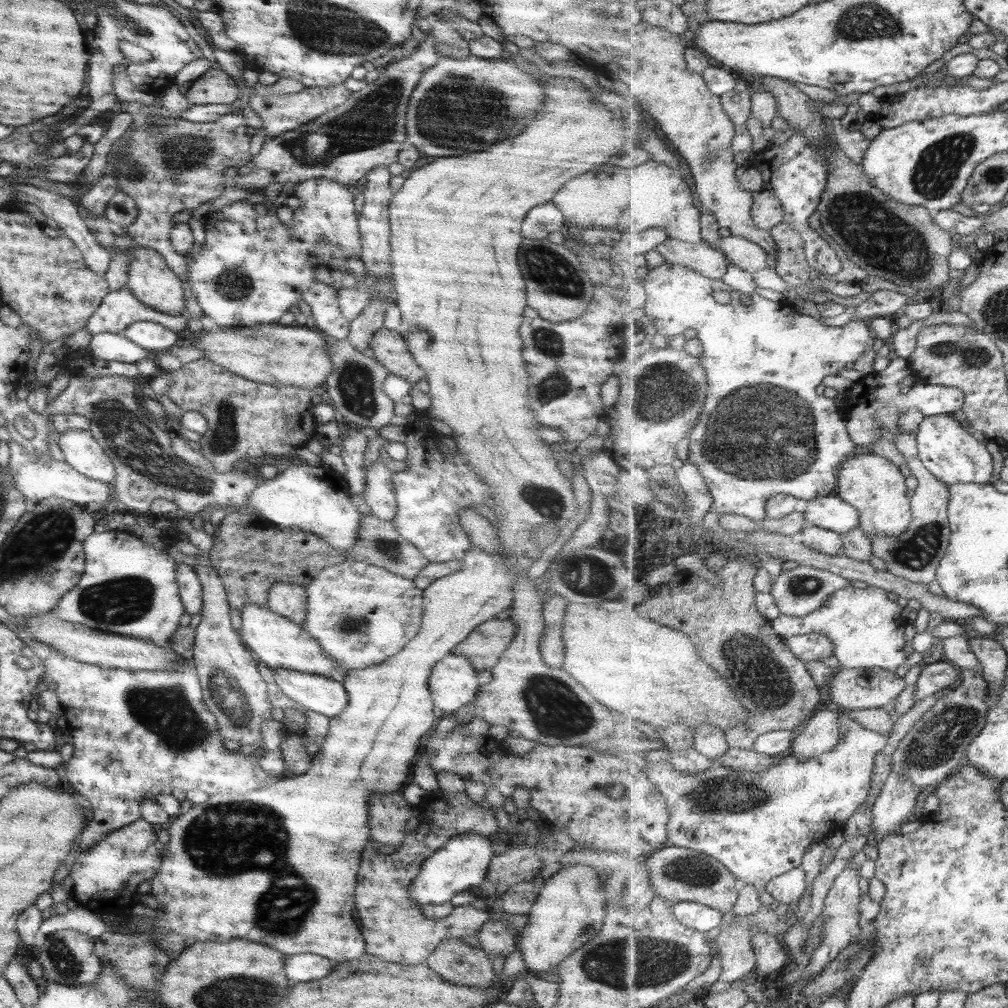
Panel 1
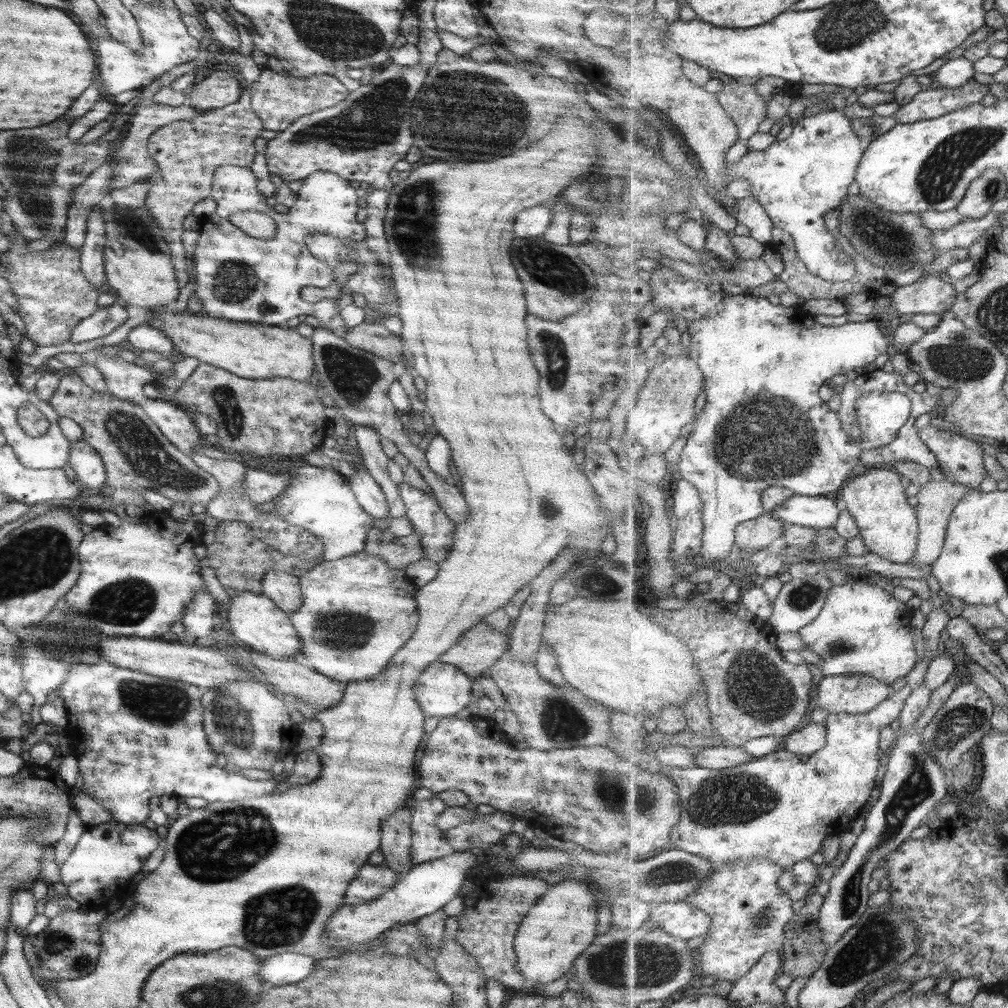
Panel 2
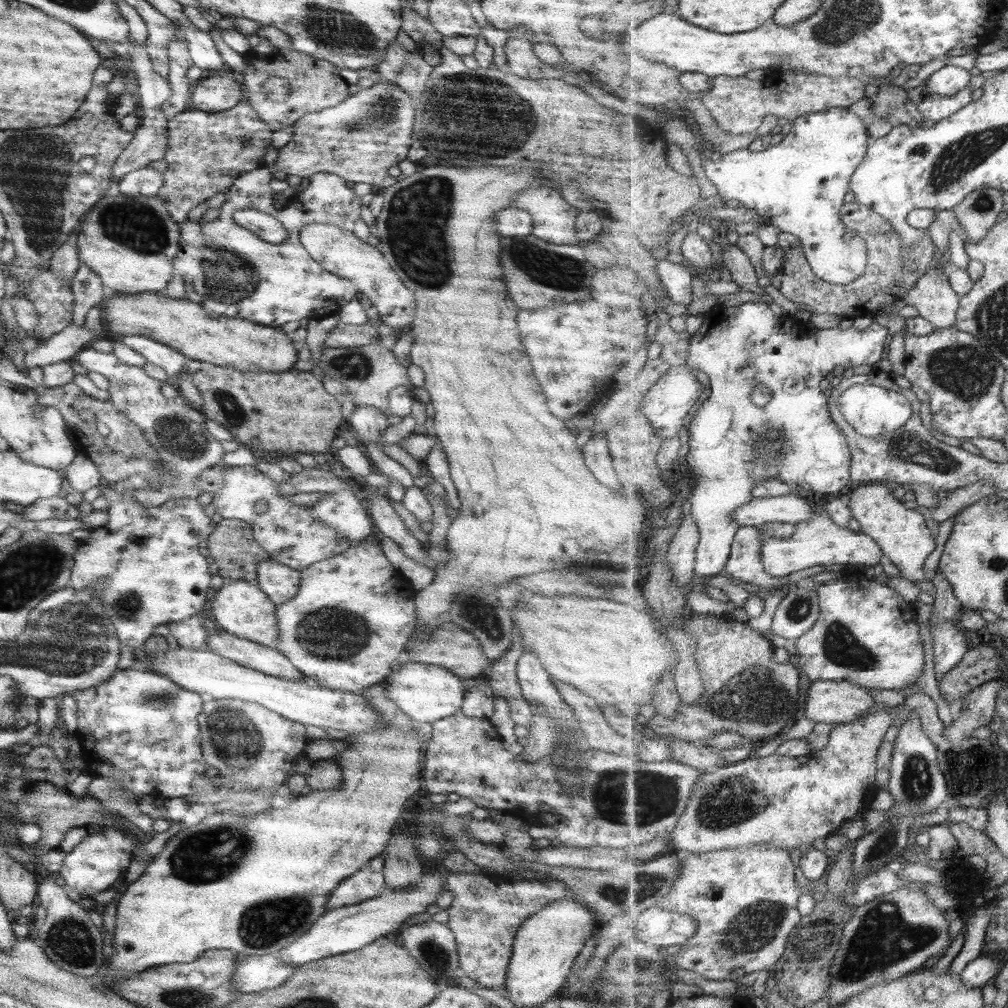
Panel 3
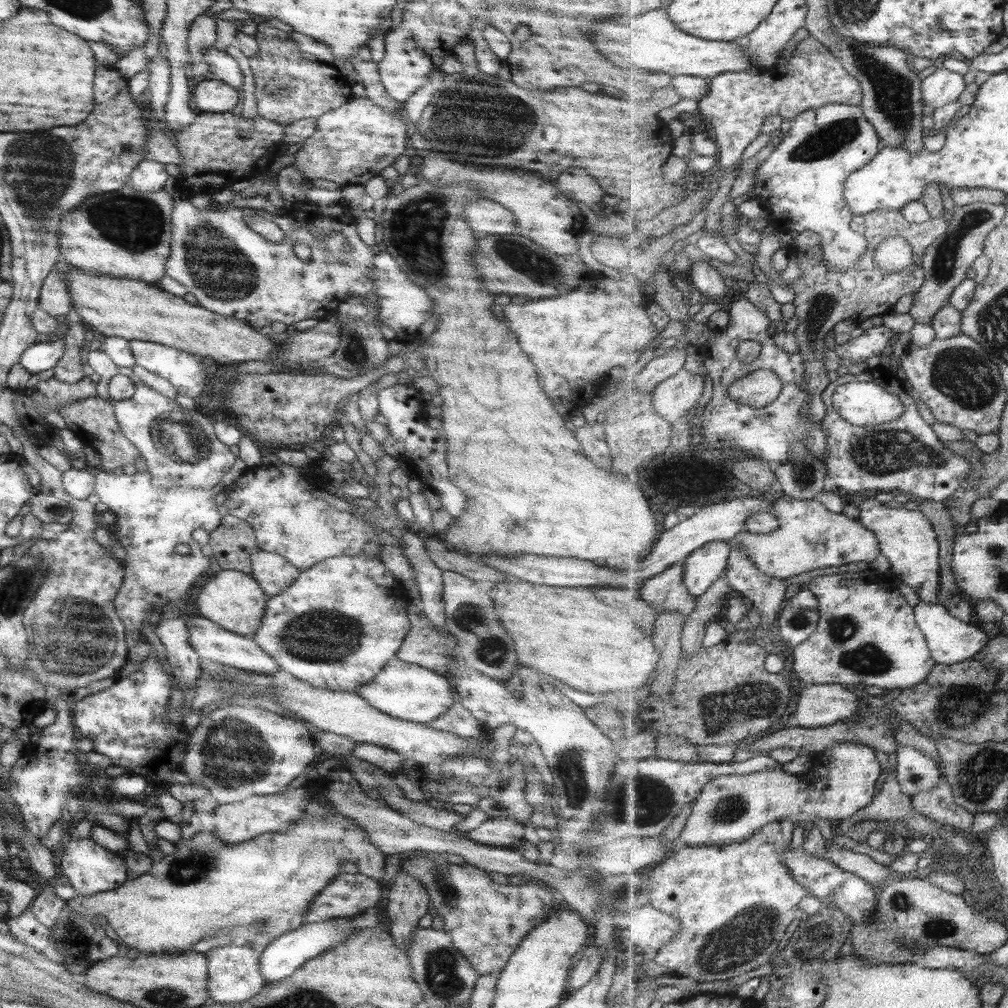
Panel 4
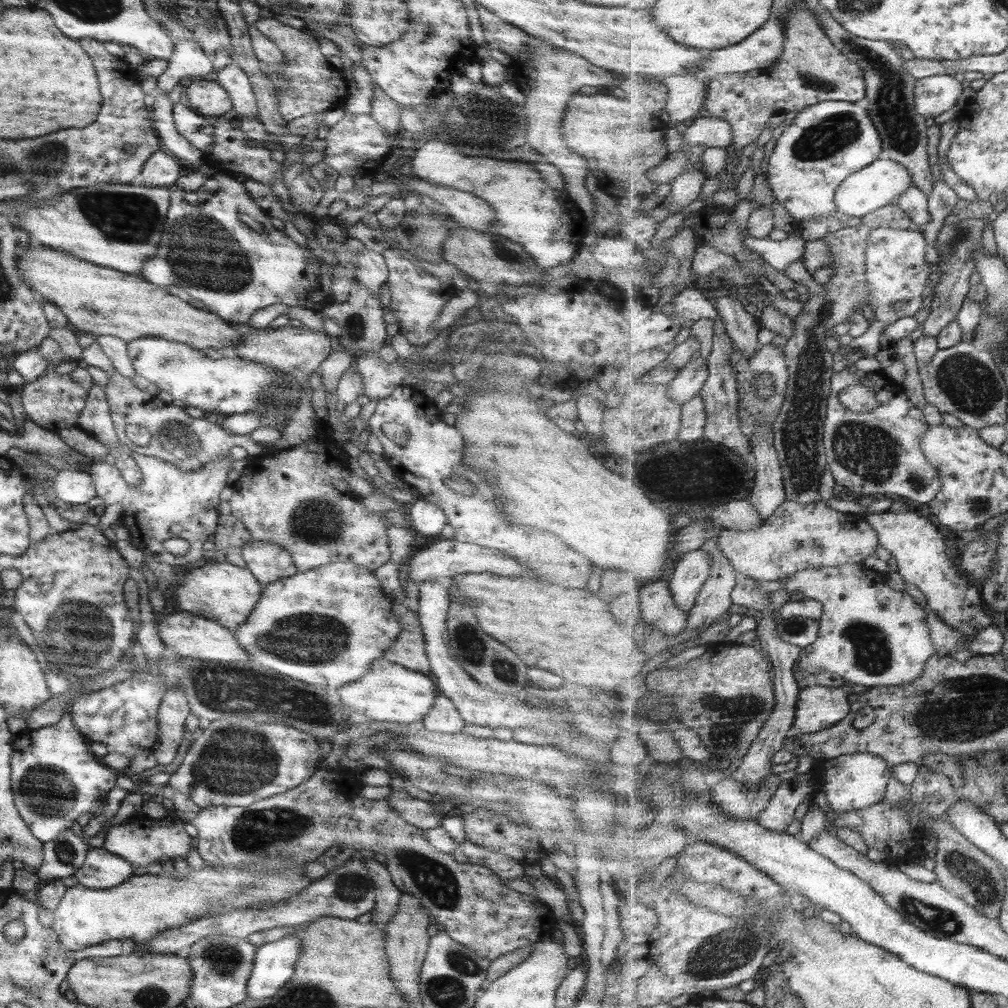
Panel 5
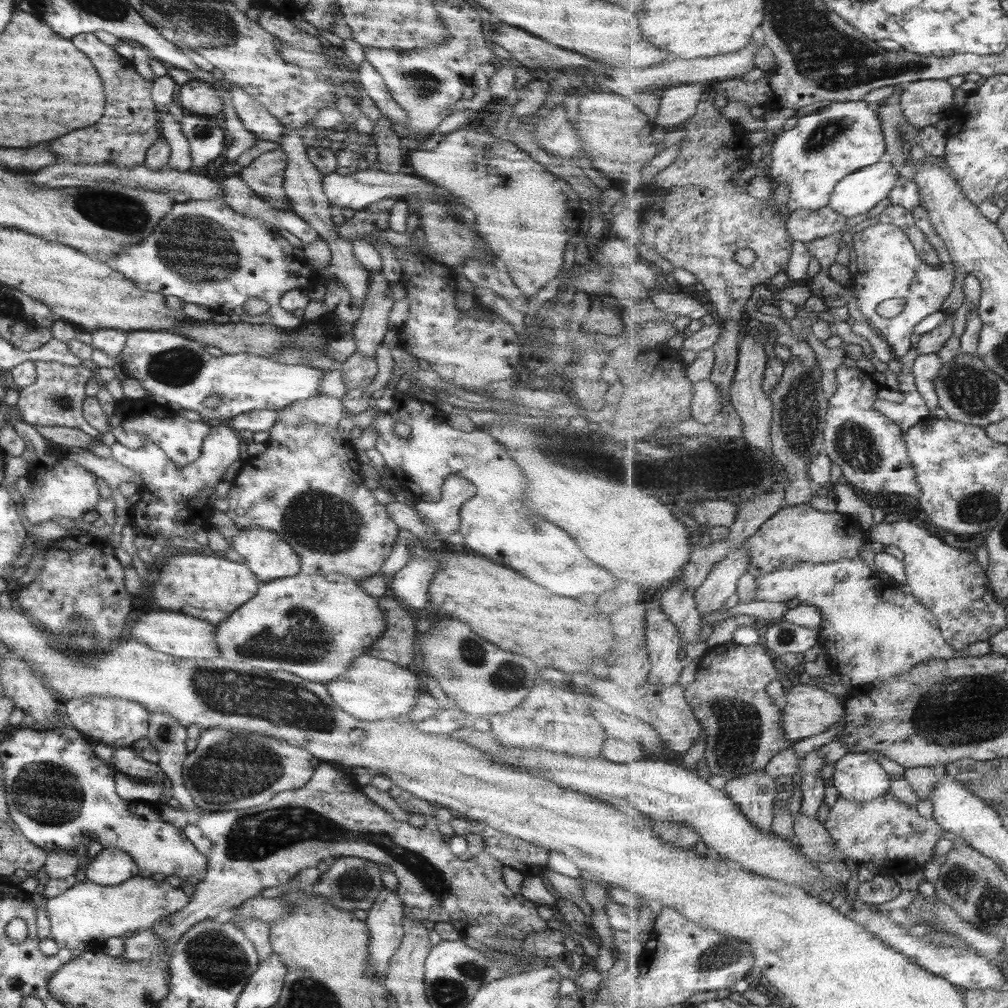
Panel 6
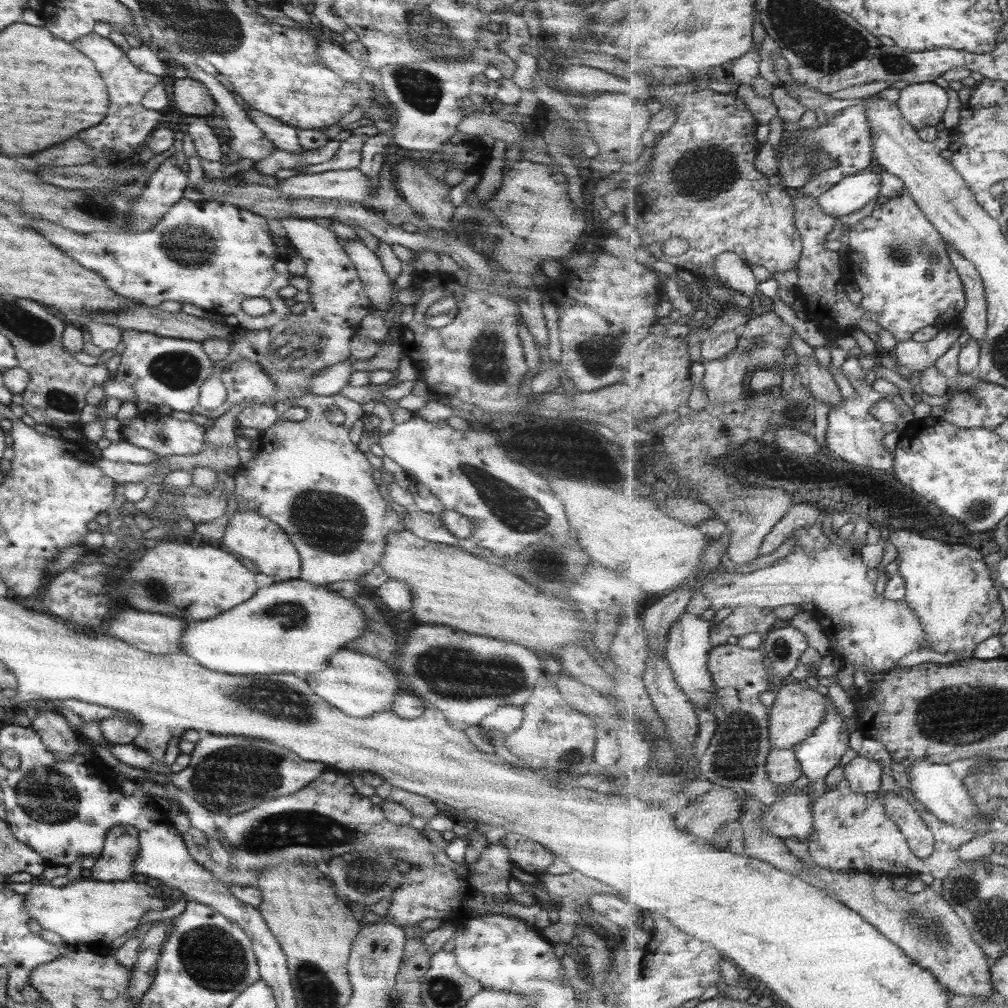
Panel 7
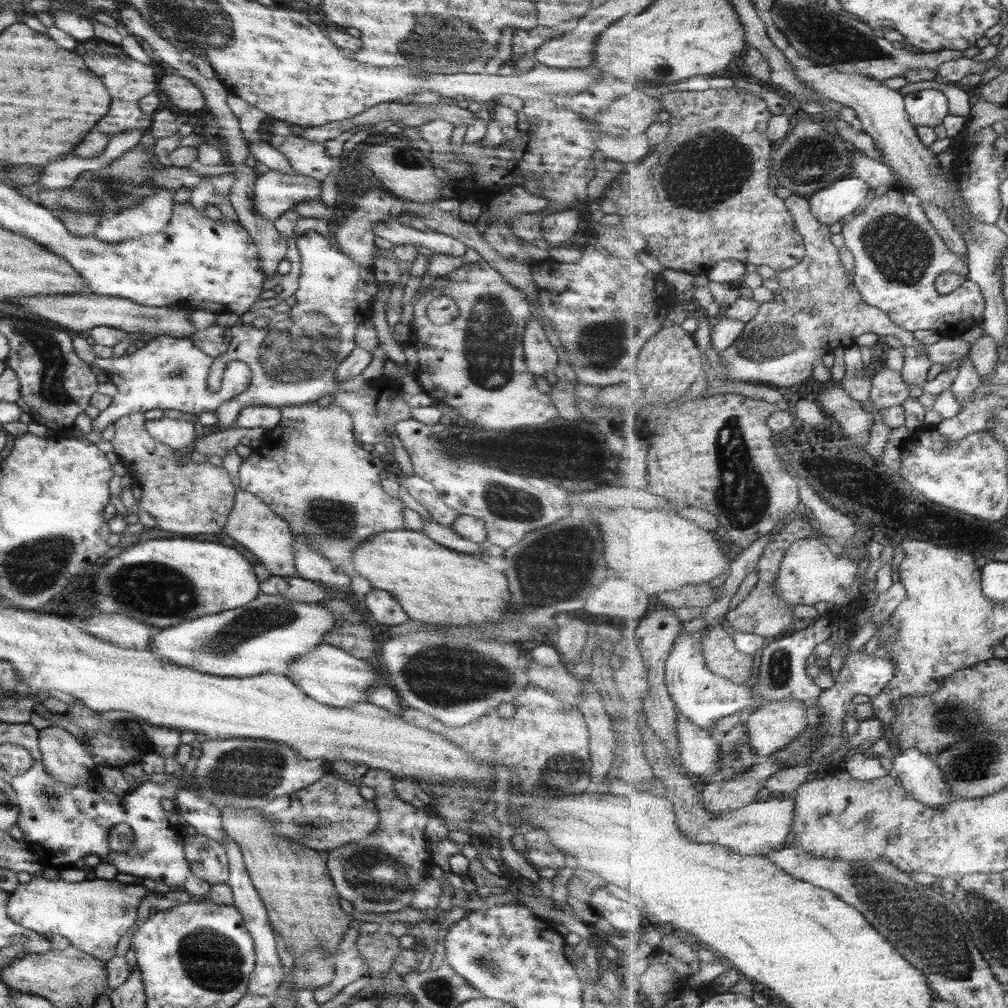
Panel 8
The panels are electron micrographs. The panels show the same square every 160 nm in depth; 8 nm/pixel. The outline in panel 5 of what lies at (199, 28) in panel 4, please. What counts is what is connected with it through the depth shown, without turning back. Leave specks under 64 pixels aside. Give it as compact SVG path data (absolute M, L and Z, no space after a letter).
M192 38L174 43L167 66L155 82L155 90L168 93L178 82L190 83L202 79L213 69L211 60Z

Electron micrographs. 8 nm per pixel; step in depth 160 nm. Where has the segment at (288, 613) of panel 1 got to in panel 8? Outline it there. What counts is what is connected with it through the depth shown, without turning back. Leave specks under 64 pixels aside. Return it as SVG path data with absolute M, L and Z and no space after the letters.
M238 489L234 493L232 509L222 526L223 534L233 540L233 546L241 546L245 556L259 563L269 575L293 577L296 574L292 551L293 535L288 524L279 518L262 500Z

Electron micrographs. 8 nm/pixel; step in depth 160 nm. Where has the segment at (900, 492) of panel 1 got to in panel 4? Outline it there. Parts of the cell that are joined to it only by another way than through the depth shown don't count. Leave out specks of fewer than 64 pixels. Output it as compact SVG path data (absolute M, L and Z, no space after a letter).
M865 498L858 508L860 521L880 540L882 554L889 560L891 570L918 593L921 601L942 604L938 599L940 542L928 516L919 508L907 510L901 504L885 504L875 498Z

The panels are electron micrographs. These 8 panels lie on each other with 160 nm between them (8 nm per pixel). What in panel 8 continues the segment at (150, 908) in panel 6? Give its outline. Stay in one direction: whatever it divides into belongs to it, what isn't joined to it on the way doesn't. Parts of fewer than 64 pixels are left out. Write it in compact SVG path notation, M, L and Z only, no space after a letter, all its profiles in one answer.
M89 876L73 883L60 878L32 878L28 883L18 883L15 890L5 894L8 896L6 913L15 924L40 935L49 932L62 936L71 947L105 962L115 956L117 940L135 922L137 905L148 892L129 884L129 880L103 880Z

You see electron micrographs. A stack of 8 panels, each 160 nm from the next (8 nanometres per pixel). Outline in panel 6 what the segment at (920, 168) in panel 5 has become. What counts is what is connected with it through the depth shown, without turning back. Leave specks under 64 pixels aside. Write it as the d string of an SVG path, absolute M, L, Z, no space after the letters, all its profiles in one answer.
M905 85L893 86L893 94L875 104L875 107L886 137L887 160L900 168L904 164L907 166L912 158L914 146L919 146L916 137L921 129L914 127L904 115L902 94Z

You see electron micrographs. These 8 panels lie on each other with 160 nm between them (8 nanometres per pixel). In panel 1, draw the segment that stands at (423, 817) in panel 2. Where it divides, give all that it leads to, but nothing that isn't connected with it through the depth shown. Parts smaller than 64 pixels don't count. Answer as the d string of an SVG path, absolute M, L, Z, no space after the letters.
M416 829L399 844L394 853L379 853L379 845L367 839L361 851L360 863L354 886L356 924L364 940L365 955L390 964L415 966L424 964L427 956L442 940L461 939L475 935L490 919L490 912L481 905L460 905L452 907L443 918L427 918L419 905L410 897L409 885L416 877L422 860L431 854L422 840L416 840Z

